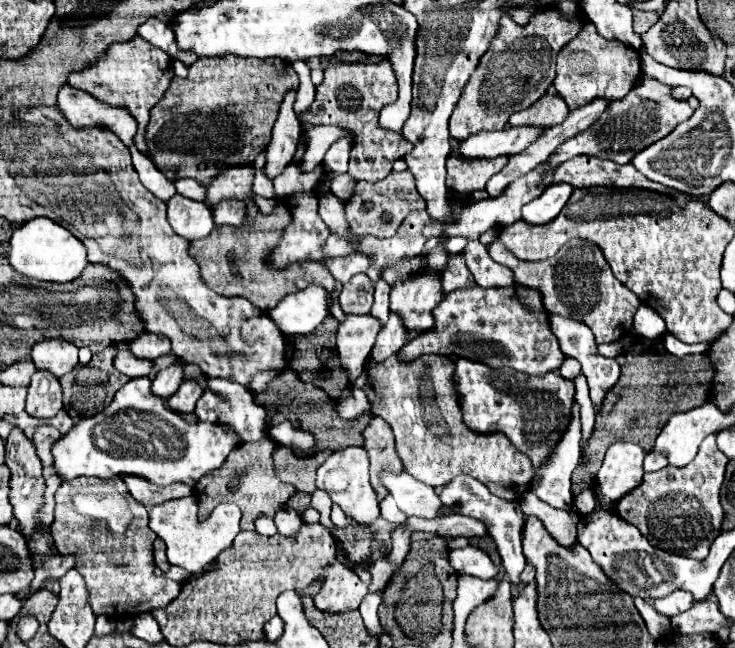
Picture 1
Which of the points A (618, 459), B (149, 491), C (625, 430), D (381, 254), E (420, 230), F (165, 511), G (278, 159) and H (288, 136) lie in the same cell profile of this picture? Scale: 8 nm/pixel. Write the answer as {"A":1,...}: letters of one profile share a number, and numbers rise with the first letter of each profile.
{"A":1,"B":2,"C":3,"D":4,"E":4,"F":5,"G":6,"H":6}

